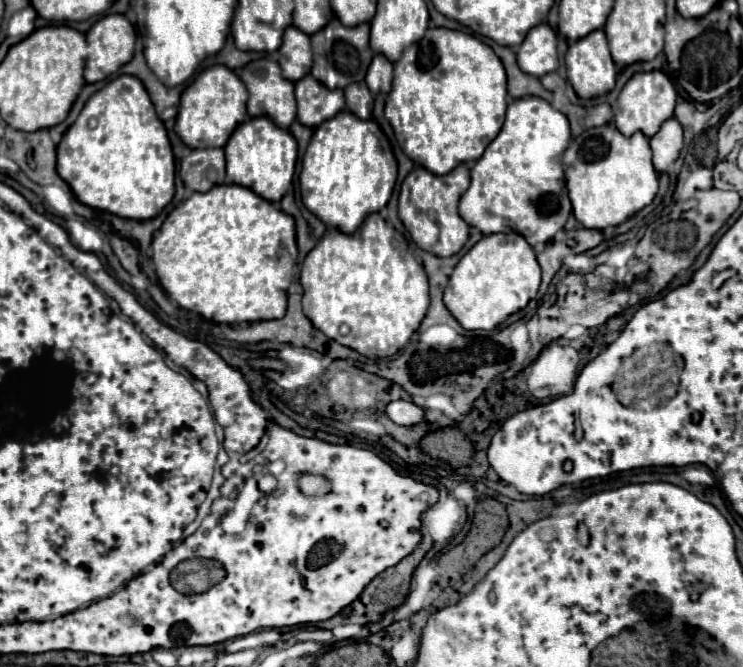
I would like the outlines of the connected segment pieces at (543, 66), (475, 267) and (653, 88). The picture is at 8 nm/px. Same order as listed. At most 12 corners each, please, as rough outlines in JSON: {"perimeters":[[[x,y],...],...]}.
{"perimeters":[[[547,23],[529,31],[517,53],[521,71],[557,69],[557,37]],[[517,233],[477,241],[445,307],[463,329],[495,329],[541,283]],[[663,71],[635,73],[617,97],[623,135],[653,137],[678,94]]]}

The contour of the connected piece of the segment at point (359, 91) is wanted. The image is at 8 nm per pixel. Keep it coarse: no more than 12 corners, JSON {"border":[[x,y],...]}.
{"border":[[363,81],[345,87],[347,109],[371,117],[373,95]]}

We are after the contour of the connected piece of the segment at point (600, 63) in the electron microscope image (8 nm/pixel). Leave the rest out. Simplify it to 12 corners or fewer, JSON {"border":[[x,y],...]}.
{"border":[[603,29],[569,45],[569,83],[583,99],[615,87]]}

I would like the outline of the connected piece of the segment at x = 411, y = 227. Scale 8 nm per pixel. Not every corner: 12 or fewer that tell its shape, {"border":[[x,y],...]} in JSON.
{"border":[[467,165],[447,175],[415,167],[401,183],[399,219],[437,257],[461,251],[457,213]]}

